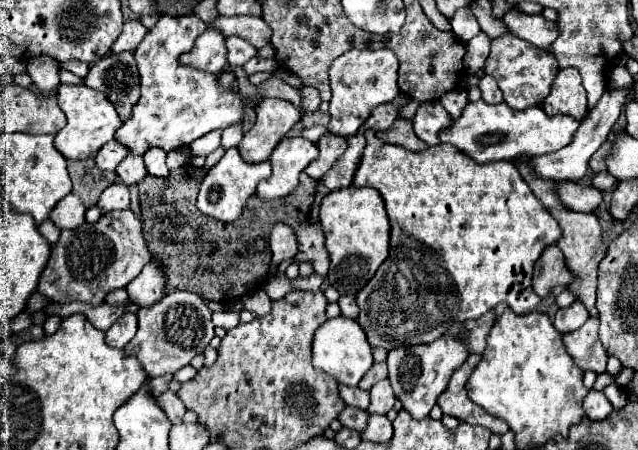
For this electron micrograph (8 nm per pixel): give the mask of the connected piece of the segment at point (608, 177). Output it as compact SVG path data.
M601 171L601 173L593 175L593 185L597 189L611 189L611 185L615 185L615 183L617 183L617 179L607 171Z

